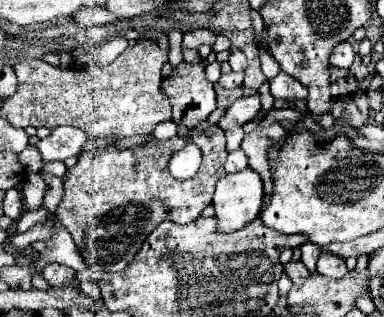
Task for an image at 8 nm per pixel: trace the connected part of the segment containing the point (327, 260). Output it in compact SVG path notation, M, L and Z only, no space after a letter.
M321 251L317 261L317 271L321 275L327 275L329 279L341 279L347 273L345 259L337 259L337 255L329 255L331 251Z

